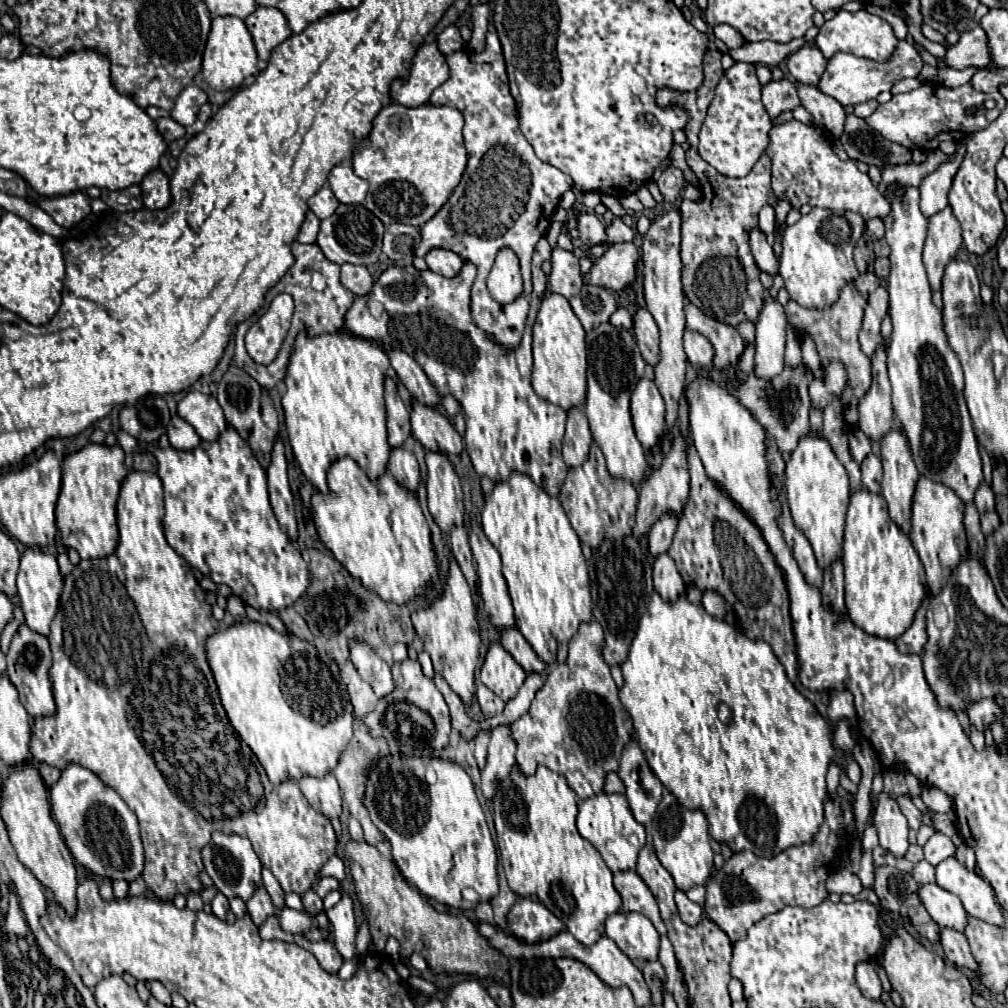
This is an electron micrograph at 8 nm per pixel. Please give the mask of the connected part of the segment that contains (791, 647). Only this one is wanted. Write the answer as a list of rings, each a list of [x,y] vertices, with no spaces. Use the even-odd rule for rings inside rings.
[[[687,436],[687,464],[689,464],[689,474],[691,474],[691,490],[689,490],[689,502],[679,518],[679,526],[675,532],[675,540],[669,548],[669,556],[675,560],[679,574],[683,576],[687,586],[695,586],[699,590],[715,590],[719,592],[735,610],[737,620],[741,630],[751,638],[751,640],[763,640],[769,642],[769,646],[773,648],[773,652],[777,654],[779,662],[785,666],[789,680],[795,684],[795,688],[815,704],[815,708],[825,716],[827,706],[829,706],[829,692],[811,692],[809,688],[805,688],[799,680],[799,660],[797,660],[797,648],[795,648],[795,634],[791,628],[791,618],[783,614],[783,604],[789,604],[789,592],[787,592],[787,584],[785,584],[785,576],[783,570],[779,568],[779,564],[775,564],[775,558],[771,556],[771,550],[767,548],[767,542],[763,540],[759,528],[755,528],[755,524],[751,524],[751,518],[719,488],[719,484],[715,484],[707,474],[705,468],[695,452],[693,440]]]

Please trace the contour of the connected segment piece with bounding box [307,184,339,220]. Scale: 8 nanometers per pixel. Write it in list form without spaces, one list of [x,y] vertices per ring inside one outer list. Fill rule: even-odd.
[[[325,184],[315,196],[311,196],[309,198],[309,208],[311,208],[311,212],[317,216],[317,218],[327,218],[327,216],[331,216],[333,212],[335,212],[335,208],[339,206],[339,200],[335,198],[335,194],[331,192],[331,188]]]

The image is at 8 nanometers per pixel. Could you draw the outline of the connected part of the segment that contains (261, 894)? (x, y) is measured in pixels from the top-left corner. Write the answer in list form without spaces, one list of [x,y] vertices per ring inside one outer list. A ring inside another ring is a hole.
[[[263,886],[247,900],[247,912],[257,926],[261,926],[269,916],[275,914],[275,906]]]

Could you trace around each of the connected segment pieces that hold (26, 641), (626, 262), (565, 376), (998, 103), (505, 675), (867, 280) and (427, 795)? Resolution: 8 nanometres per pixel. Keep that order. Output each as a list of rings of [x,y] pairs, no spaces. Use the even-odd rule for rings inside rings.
[[[21,626],[13,636],[13,642],[7,652],[7,676],[11,684],[17,688],[21,704],[33,718],[55,716],[55,698],[53,698],[49,668],[51,668],[49,638],[39,636],[37,632],[31,632],[27,626]]]
[[[633,242],[613,244],[601,258],[597,258],[587,274],[583,274],[585,284],[595,284],[607,290],[623,290],[635,280],[635,264],[639,252]]]
[[[547,294],[533,326],[533,374],[531,386],[535,394],[563,410],[583,408],[587,396],[587,350],[585,330],[571,310],[567,298]]]
[[[923,84],[917,90],[911,90],[907,94],[897,94],[889,102],[879,104],[877,110],[865,118],[865,122],[891,142],[897,142],[909,150],[919,148],[923,152],[931,152],[931,150],[937,150],[939,146],[937,142],[943,142],[943,140],[959,142],[967,134],[987,128],[1001,114],[1005,104],[1007,100],[999,92],[997,94],[975,92],[971,84],[963,84],[953,90],[943,88],[941,84]],[[987,98],[993,98],[995,102],[993,108],[983,106]],[[969,108],[979,108],[979,112],[969,116],[967,114]]]
[[[493,642],[485,654],[479,678],[491,692],[507,702],[517,694],[527,674],[499,642]]]
[[[867,272],[867,274],[861,274],[853,284],[861,294],[869,294],[879,286],[879,278],[873,272]]]
[[[405,756],[383,758],[369,772],[365,806],[371,814],[373,824],[389,838],[399,872],[421,894],[437,900],[443,906],[461,908],[461,910],[467,908],[467,902],[461,896],[461,890],[465,888],[475,888],[483,902],[489,902],[493,896],[497,896],[499,892],[497,850],[495,850],[489,826],[485,822],[485,814],[477,800],[475,788],[471,786],[471,778],[467,776],[467,772],[463,772],[463,768],[459,768],[459,764],[451,764],[441,758],[405,758]],[[429,772],[435,774],[435,780],[429,778]]]

